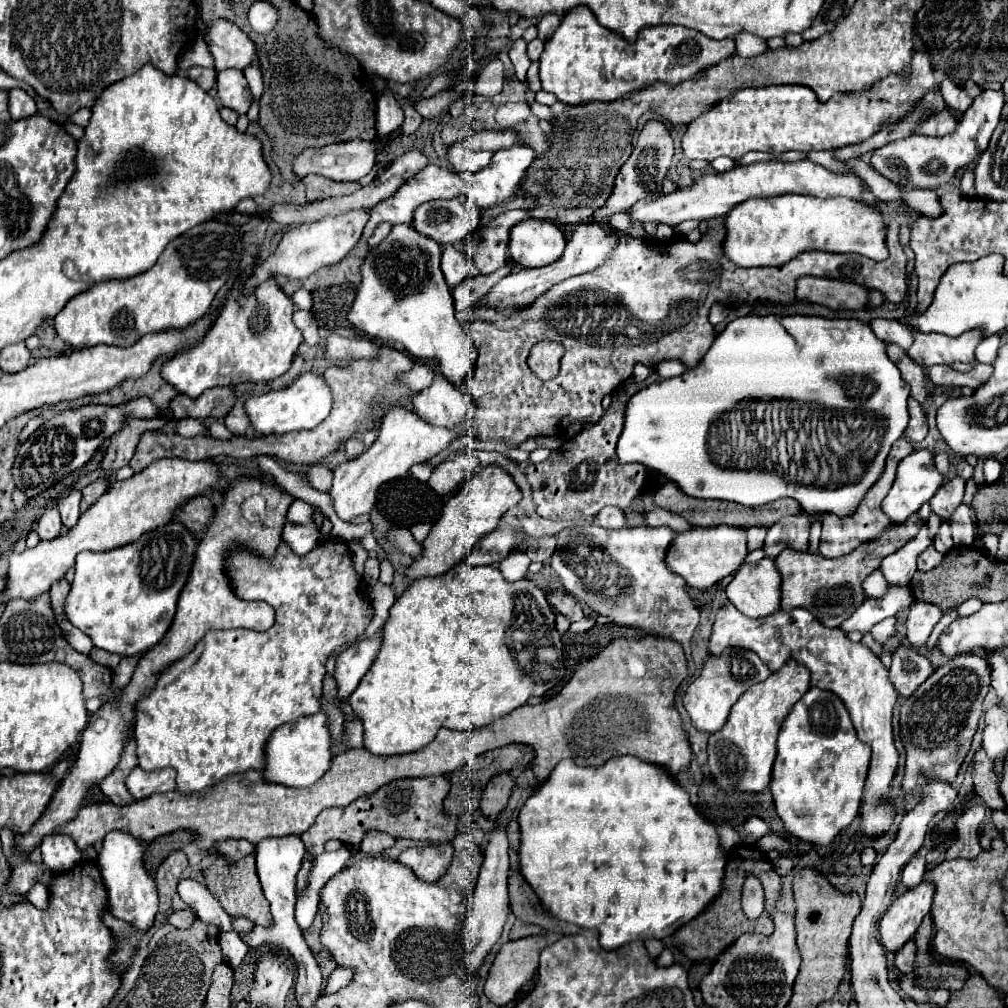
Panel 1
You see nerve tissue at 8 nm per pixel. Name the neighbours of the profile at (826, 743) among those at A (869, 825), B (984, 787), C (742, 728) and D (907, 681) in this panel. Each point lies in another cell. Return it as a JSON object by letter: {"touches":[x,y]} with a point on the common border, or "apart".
{"A":{"touches":[856,735]},"B":"apart","C":{"touches":[777,735]},"D":"apart"}

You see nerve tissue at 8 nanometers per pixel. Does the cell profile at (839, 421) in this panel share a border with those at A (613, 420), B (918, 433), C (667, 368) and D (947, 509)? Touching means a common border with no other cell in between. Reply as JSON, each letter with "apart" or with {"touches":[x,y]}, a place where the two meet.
{"A":{"touches":[615,449]},"B":{"touches":[908,415]},"C":{"touches":[673,375]},"D":"apart"}

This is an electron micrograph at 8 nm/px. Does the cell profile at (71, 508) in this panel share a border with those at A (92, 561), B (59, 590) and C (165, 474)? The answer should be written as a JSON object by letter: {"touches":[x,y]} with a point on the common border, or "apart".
{"A":"apart","B":"apart","C":{"touches":[76,522]}}

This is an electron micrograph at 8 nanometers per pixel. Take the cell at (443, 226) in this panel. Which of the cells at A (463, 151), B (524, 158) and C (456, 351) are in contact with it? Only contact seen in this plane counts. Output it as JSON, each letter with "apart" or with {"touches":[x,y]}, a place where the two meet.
{"A":"apart","B":{"touches":[446,199]},"C":{"touches":[425,236]}}

